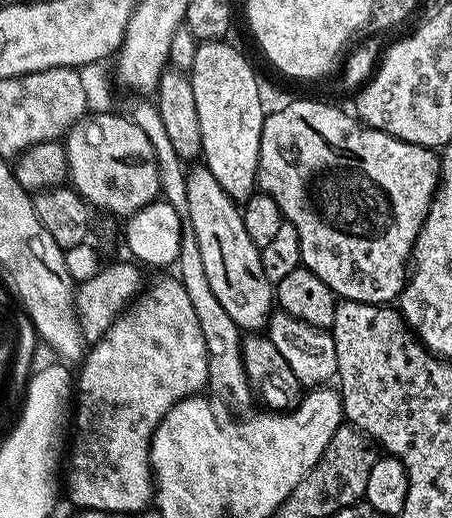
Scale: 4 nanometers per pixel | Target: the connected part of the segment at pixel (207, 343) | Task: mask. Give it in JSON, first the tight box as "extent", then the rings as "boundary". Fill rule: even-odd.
{"extent":[176,230,252,409],"boundary":[[[190,230],[182,233],[182,245],[176,265],[176,276],[177,279],[182,281],[184,290],[188,290],[188,299],[191,300],[192,306],[196,306],[196,319],[200,322],[200,331],[204,334],[204,346],[208,354],[209,391],[219,401],[222,399],[226,403],[223,405],[229,406],[231,409],[249,409],[251,407],[249,404],[250,396],[252,400],[252,389],[242,357],[243,333],[239,331],[237,324],[232,322],[232,318],[228,316],[227,311],[220,306],[219,299],[212,294],[212,289],[208,286],[207,275],[204,272],[200,247],[197,246],[197,238],[193,236]]]}

